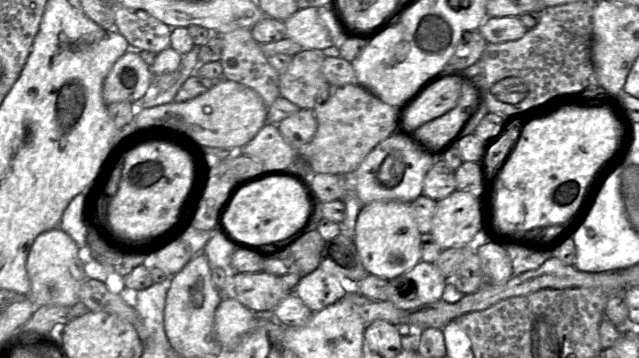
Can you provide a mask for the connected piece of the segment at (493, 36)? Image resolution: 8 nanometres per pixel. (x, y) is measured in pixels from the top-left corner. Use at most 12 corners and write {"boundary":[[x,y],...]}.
{"boundary":[[487,17],[478,29],[487,43],[522,38],[519,17]]}

